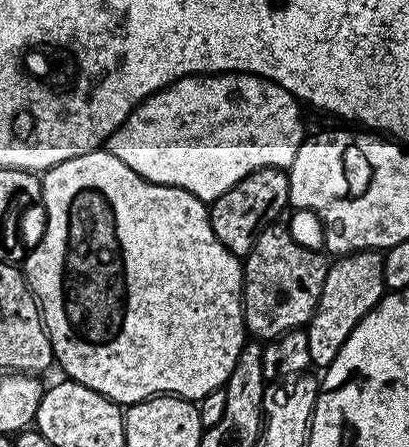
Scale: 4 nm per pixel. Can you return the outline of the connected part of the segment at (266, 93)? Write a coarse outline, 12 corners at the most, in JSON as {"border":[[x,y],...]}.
{"border":[[250,72],[185,76],[107,151],[212,202],[287,170],[297,97]]}

